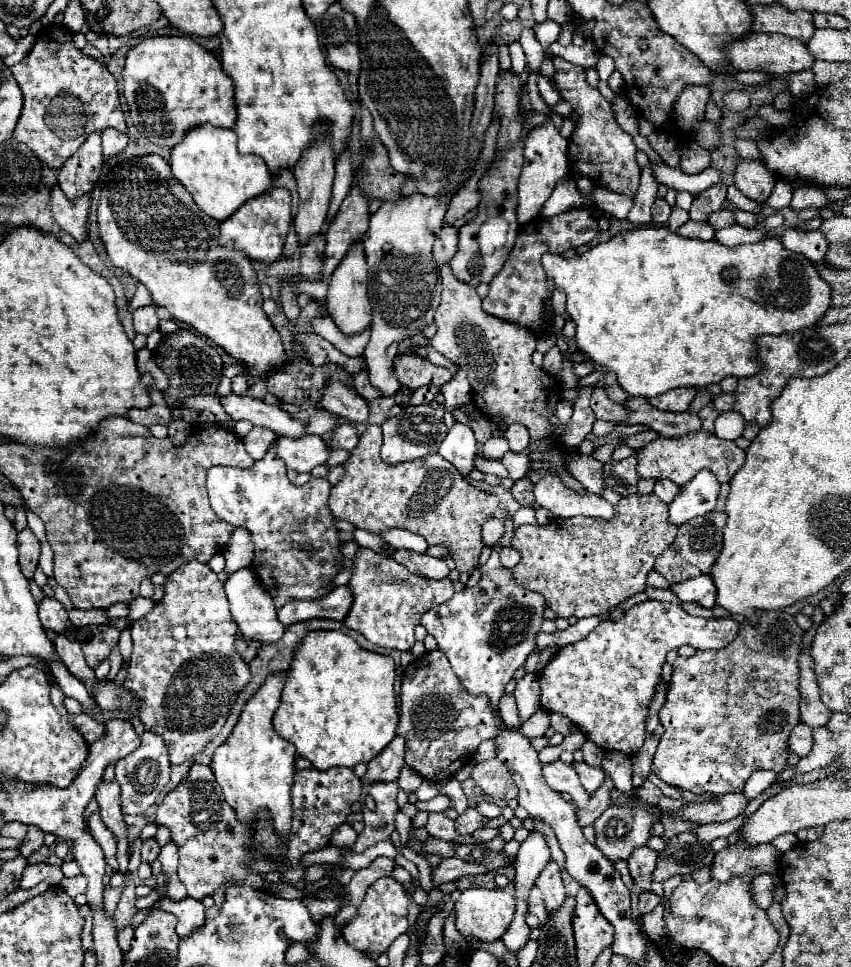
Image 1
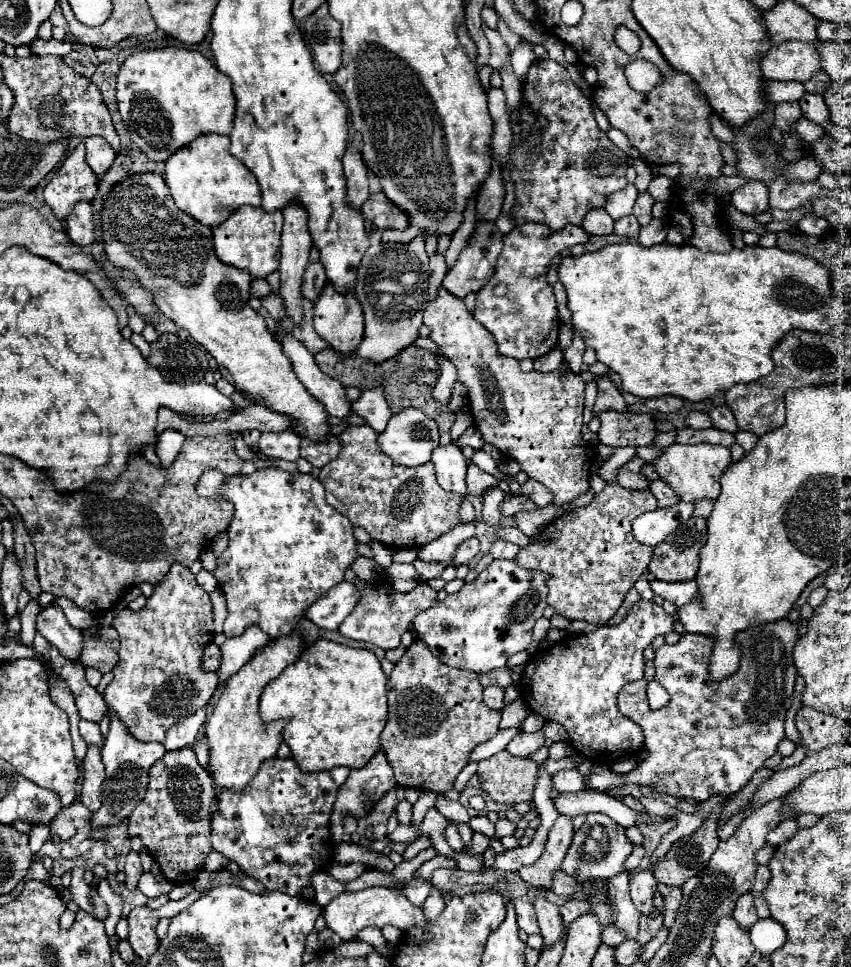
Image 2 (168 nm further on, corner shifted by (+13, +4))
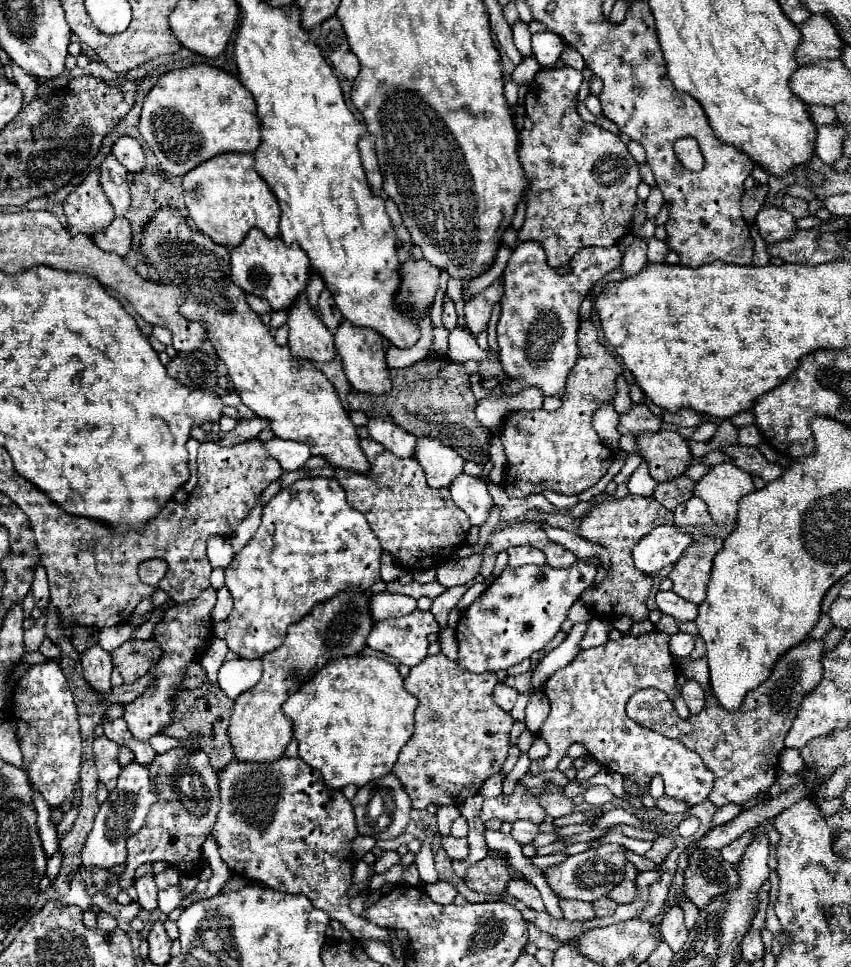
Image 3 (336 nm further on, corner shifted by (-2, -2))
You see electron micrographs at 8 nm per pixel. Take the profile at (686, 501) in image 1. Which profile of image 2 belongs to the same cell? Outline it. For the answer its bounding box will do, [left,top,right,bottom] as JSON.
[632,503,696,545]

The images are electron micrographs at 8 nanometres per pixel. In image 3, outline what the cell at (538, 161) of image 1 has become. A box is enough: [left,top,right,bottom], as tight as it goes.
[513,21,531,57]

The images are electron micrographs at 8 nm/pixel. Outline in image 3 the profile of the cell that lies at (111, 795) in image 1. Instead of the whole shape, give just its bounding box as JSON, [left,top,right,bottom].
[93,735,119,791]

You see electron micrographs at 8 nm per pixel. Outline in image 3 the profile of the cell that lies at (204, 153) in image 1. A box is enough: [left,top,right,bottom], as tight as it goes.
[183,153,279,247]

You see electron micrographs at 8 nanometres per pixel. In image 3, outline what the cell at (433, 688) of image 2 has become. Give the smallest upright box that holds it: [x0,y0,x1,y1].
[393,653,513,809]

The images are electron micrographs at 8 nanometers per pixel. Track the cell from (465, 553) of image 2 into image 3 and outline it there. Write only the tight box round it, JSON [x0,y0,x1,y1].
[437,555,483,587]

